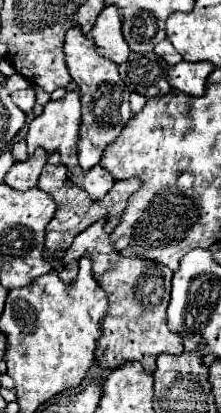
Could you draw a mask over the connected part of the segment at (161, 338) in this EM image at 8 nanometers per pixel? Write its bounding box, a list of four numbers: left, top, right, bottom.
[65,221,183,373]

